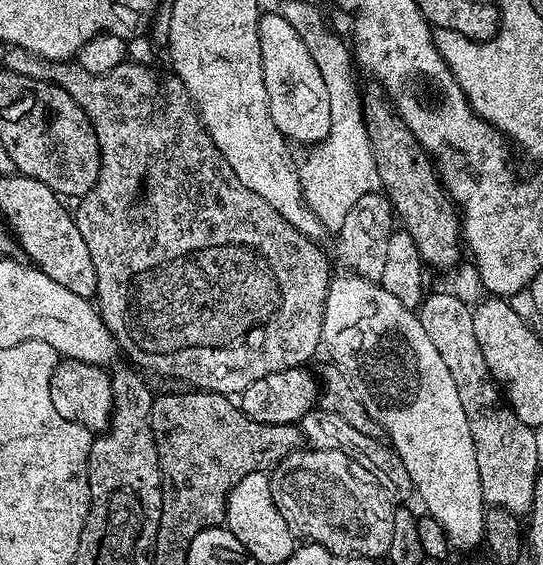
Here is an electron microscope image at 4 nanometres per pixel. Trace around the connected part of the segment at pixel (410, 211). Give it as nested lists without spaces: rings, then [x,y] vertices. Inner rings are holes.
[[[386,98],[363,100],[363,120],[367,123],[367,136],[373,149],[373,161],[377,161],[379,182],[391,200],[396,216],[403,218],[402,226],[413,239],[417,252],[428,268],[450,272],[458,268],[459,247],[461,251],[461,215],[446,187],[443,186],[439,172],[417,137],[409,129],[395,108]]]

